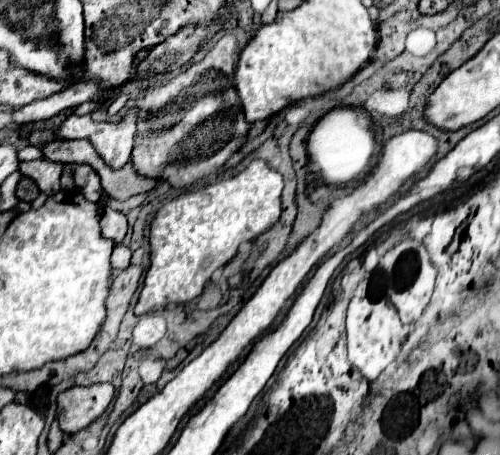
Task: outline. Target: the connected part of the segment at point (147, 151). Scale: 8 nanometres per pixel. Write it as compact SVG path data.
M221 38L213 50L185 70L185 74L177 74L163 86L143 90L127 108L137 112L131 164L139 176L165 180L171 186L189 186L223 166L239 150L241 140L247 136L249 122L243 116L233 84L237 58L237 42L223 42Z

